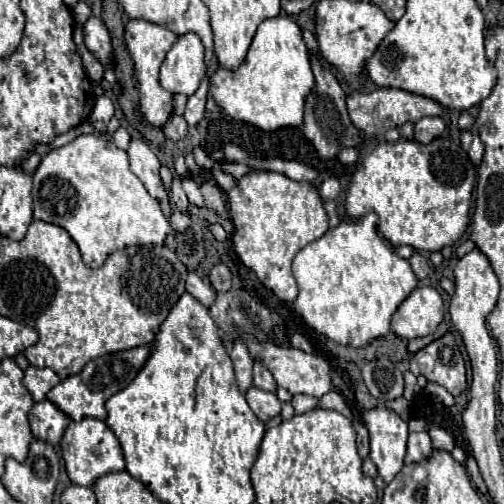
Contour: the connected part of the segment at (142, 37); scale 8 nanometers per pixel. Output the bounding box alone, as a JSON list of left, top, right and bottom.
[124,20,178,128]

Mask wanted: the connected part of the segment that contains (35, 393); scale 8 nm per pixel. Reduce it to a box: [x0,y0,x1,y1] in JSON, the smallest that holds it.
[24,366,60,402]

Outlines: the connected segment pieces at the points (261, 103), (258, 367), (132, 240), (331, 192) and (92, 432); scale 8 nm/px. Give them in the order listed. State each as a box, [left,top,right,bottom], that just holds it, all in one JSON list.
[[210,16,314,132],[254,362,278,392],[32,134,170,268],[320,178,340,198],[60,418,126,486]]

